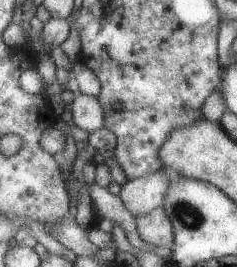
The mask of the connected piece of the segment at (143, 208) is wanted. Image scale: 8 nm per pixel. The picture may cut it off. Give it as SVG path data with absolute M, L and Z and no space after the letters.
M163 169L133 180L128 179L121 187L121 200L135 217L149 214L164 204L169 182Z

